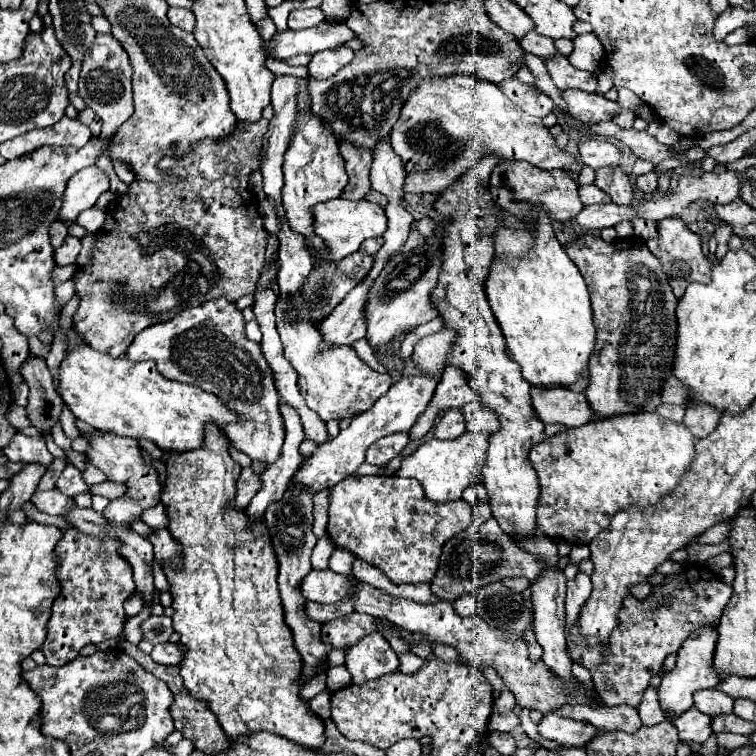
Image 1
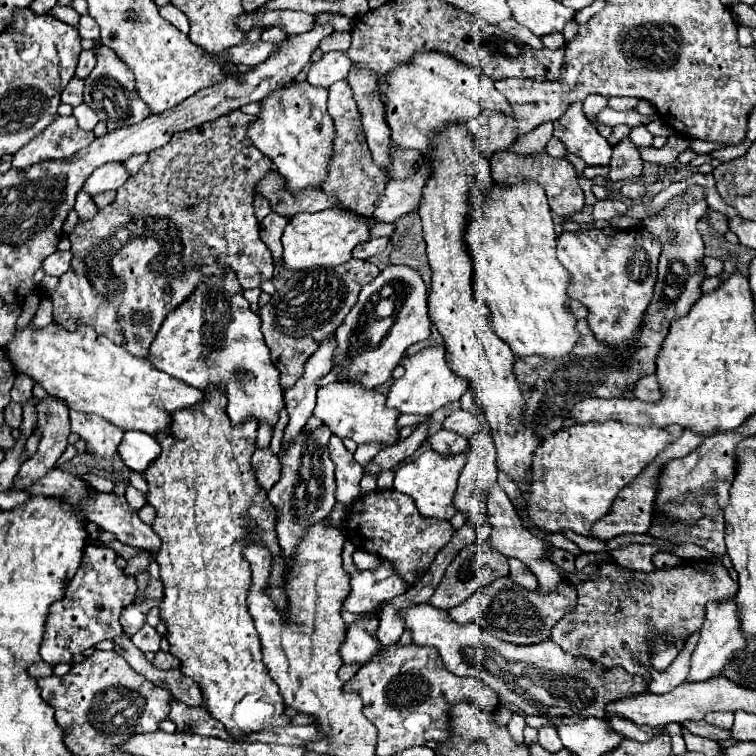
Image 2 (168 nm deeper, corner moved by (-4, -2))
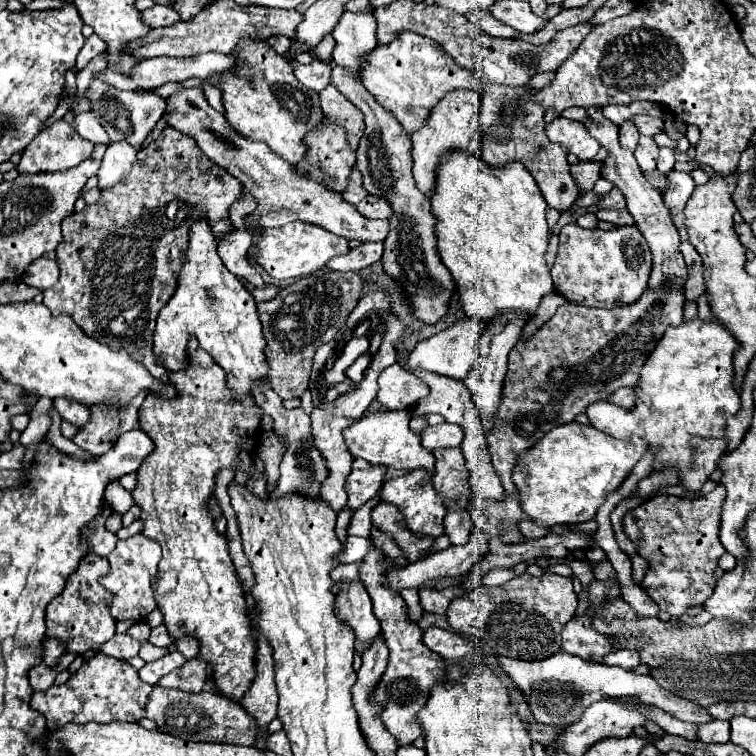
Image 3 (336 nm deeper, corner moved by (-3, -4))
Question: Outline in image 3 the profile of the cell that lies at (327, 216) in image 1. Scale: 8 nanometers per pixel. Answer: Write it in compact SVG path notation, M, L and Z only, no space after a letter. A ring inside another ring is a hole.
M291 222L281 228L263 228L259 232L255 260L261 264L275 280L289 280L305 274L313 274L323 270L333 256L341 256L349 252L349 240L337 234L323 230L311 222Z

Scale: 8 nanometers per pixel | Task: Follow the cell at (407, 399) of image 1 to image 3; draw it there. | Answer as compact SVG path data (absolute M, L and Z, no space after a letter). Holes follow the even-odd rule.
M477 318L459 320L451 328L419 342L405 358L405 366L409 370L421 370L421 372L447 376L453 380L465 380L467 374L471 372L471 366L475 366L475 358L479 354L479 334L483 332L483 326L487 326L487 324L479 322ZM477 324L479 324L479 332L477 332Z

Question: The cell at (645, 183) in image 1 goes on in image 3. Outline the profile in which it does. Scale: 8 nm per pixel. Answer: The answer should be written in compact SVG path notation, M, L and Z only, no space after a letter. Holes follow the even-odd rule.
M613 188L609 194L603 196L603 200L597 206L599 208L625 208L625 196L621 190Z

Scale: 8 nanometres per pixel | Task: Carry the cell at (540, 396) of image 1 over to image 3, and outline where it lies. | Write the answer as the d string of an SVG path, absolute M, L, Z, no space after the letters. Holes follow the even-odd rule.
M693 318L679 326L671 326L665 330L663 338L651 352L651 358L647 358L643 370L639 372L639 384L635 386L637 392L635 408L627 410L611 402L599 400L587 406L587 418L597 430L611 434L615 438L629 438L629 436L645 438L651 444L651 448L657 450L655 468L679 466L681 484L691 492L701 490L703 482L717 468L717 462L727 448L724 433L727 416L737 414L741 410L741 392L735 390L733 386L735 378L733 356L737 350L739 350L737 338L717 318L711 318L707 322L703 322L701 318Z

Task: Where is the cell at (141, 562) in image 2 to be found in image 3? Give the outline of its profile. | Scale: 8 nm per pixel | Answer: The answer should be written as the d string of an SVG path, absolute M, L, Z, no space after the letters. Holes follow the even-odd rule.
M135 534L127 540L119 540L115 550L109 554L111 570L113 574L107 574L101 578L101 584L113 592L113 602L109 606L111 616L117 620L145 620L145 616L155 608L155 598L153 598L153 574L157 574L157 564L159 564L159 544L143 534ZM115 574L129 574L129 576L115 576Z

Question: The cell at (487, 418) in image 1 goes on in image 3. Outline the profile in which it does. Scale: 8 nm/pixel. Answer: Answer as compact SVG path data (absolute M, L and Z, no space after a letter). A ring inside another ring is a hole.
M441 422L437 426L427 426L421 432L421 442L427 450L435 450L435 448L455 448L461 446L465 438L465 432L459 424L451 424L451 422Z

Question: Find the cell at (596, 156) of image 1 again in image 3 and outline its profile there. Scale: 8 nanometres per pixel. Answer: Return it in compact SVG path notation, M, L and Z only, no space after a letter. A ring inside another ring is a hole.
M563 116L555 118L547 130L545 130L547 138L555 144L561 144L567 152L575 154L579 160L589 162L597 156L601 144L587 132L583 122L575 122L575 120L567 120Z

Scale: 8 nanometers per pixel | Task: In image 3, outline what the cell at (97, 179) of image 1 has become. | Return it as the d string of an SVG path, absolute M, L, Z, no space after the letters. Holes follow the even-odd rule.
M111 142L103 156L99 174L97 174L99 188L105 190L105 188L119 184L131 172L135 154L137 150L129 142Z

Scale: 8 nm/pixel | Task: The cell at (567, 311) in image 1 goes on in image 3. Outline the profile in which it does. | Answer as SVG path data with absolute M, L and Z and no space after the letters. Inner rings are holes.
M447 154L447 158L443 158L437 174L435 200L431 200L431 212L437 218L437 250L441 262L453 274L457 292L463 298L465 312L469 316L489 322L503 312L521 312L527 318L535 318L541 298L553 292L551 270L545 262L549 246L545 210L547 202L541 190L521 162L509 162L507 166L493 168L481 158L471 158L471 154Z

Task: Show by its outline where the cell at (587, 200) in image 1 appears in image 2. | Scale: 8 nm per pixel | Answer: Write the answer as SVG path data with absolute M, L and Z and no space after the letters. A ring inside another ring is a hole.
M600 200L594 204L594 218L596 220L612 220L616 216L622 216L628 210L628 206L620 200Z

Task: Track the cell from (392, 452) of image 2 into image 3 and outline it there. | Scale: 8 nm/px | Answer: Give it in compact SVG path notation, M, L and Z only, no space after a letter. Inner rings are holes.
M371 464L365 470L351 470L351 474L347 476L347 482L345 482L345 490L349 494L347 506L357 510L369 498L373 498L375 492L383 486L385 472L387 472L387 466L383 466L383 464L379 464L379 466Z

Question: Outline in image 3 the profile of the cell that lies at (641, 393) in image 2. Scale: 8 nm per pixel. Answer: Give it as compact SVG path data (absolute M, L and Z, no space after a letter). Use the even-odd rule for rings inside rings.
M635 388L619 390L619 394L615 394L615 398L609 398L609 402L619 404L623 408L633 408L635 406Z

